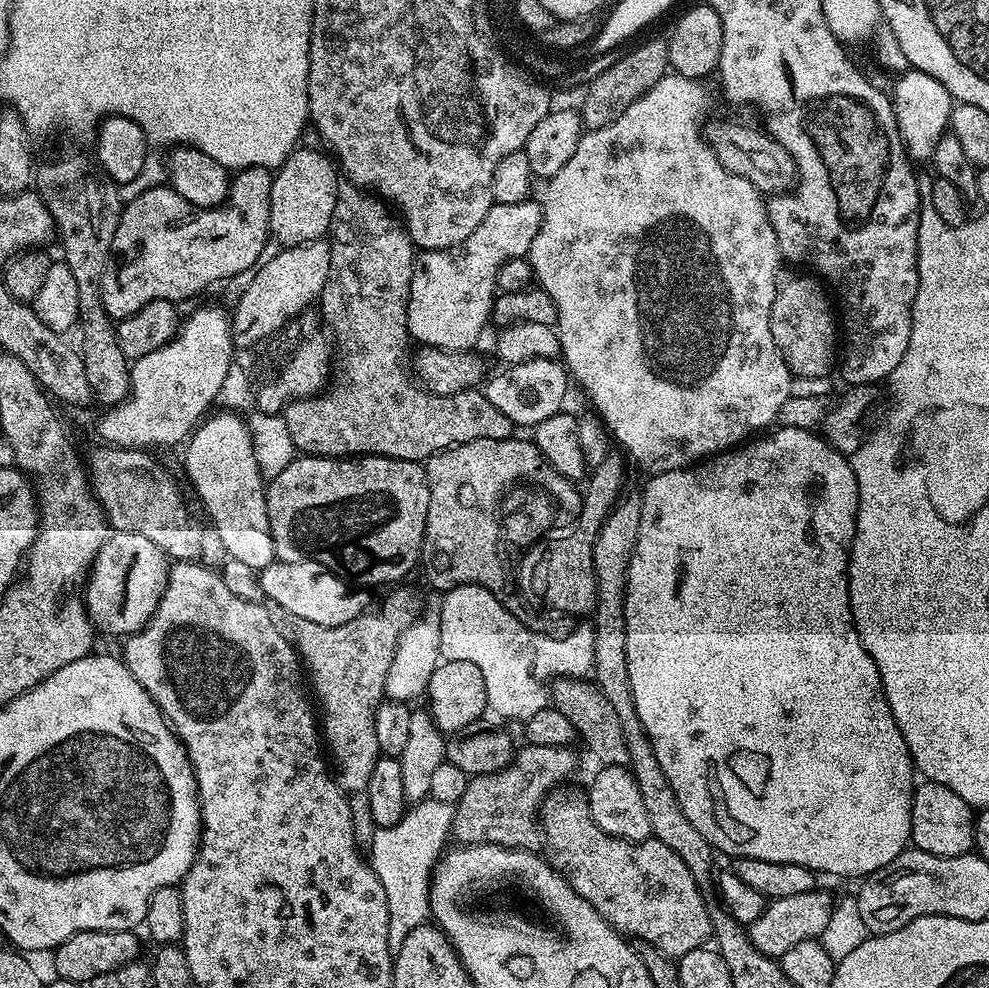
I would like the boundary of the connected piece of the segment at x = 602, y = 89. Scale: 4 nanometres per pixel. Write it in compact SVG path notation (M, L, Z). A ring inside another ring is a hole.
M648 40L636 49L628 50L620 62L615 62L608 70L602 71L593 79L590 87L583 93L584 105L579 105L578 113L585 129L610 126L614 118L618 118L638 98L642 98L669 71L668 41Z

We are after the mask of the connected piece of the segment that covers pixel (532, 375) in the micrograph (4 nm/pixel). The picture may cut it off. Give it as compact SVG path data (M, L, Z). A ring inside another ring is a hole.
M559 359L531 360L503 370L505 372L498 373L492 381L488 380L482 391L495 408L502 410L502 414L512 420L513 425L535 426L542 422L542 418L550 418L565 407L564 395L568 392L568 384L570 385L570 373Z

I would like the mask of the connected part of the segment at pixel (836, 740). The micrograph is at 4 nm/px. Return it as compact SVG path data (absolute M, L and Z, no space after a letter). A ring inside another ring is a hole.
M777 427L773 436L761 435L761 440L753 439L743 446L737 446L727 452L719 453L703 462L697 462L687 468L657 472L645 486L640 496L641 524L637 536L636 549L628 572L628 593L624 599L624 617L626 618L625 650L626 664L629 667L630 690L633 691L634 706L637 707L638 718L645 728L650 742L653 743L654 754L662 768L683 814L690 820L695 830L712 844L717 853L725 852L728 858L745 856L746 858L762 858L766 862L790 862L794 866L806 866L810 871L828 876L857 876L863 878L876 872L882 866L894 862L898 854L909 847L912 839L910 826L910 810L914 791L914 765L912 755L908 752L906 738L902 738L902 730L898 730L898 722L894 722L894 714L890 714L890 706L884 697L884 687L878 674L878 666L874 666L874 658L862 646L856 623L852 621L852 607L848 597L848 553L852 550L852 539L856 533L856 515L858 514L858 482L852 469L849 457L842 455L833 448L823 435L807 428Z

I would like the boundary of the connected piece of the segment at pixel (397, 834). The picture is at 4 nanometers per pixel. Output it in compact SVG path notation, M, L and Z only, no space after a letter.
M425 798L413 803L397 824L389 828L377 828L376 833L372 835L370 863L372 873L382 882L382 890L386 890L386 902L390 910L390 938L388 940L393 946L399 946L406 938L406 934L410 934L410 930L414 930L429 919L432 874L445 851L446 845L444 843L450 840L453 811L454 808L451 804Z

